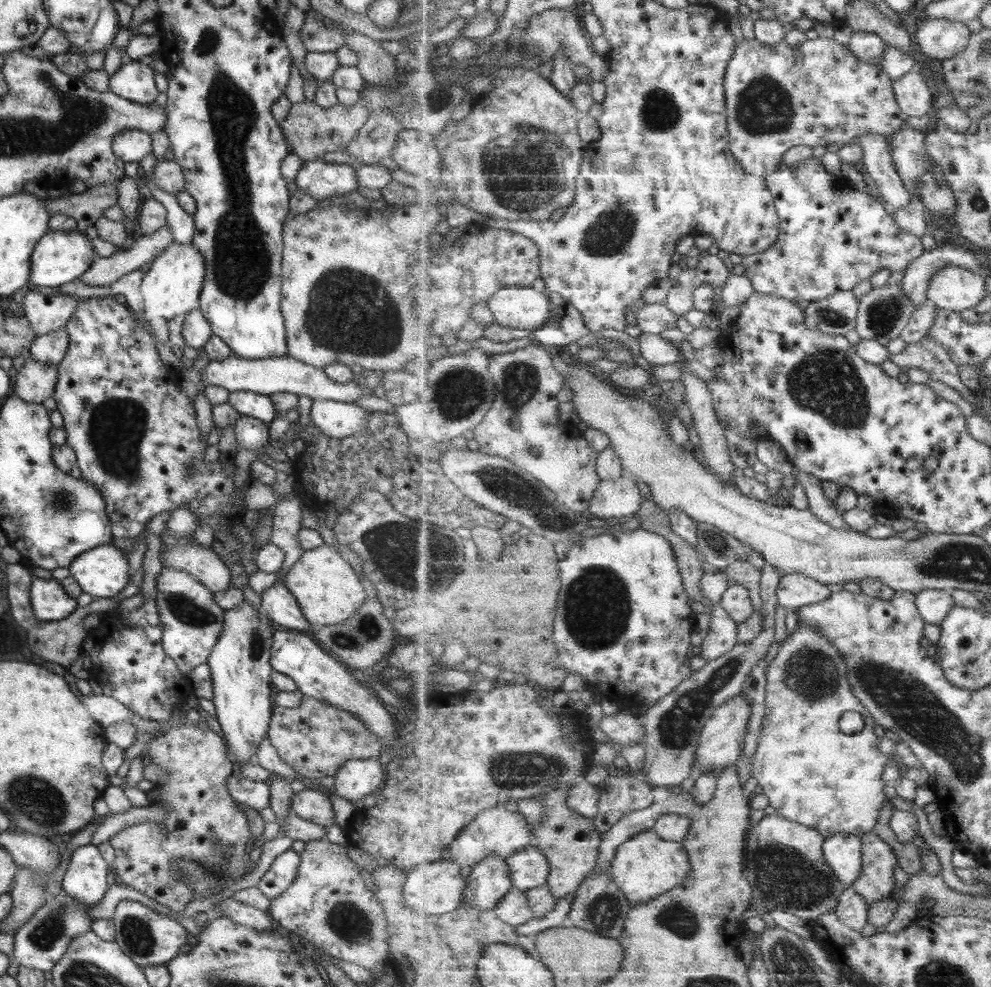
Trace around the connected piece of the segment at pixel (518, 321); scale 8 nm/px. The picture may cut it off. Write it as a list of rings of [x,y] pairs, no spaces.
[[[507,287],[496,292],[488,300],[488,308],[494,316],[493,322],[506,327],[525,330],[542,330],[552,316],[552,304],[547,292],[537,292],[532,287]]]

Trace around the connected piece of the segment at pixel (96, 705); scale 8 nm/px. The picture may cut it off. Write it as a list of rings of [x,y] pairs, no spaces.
[[[90,693],[88,696],[81,696],[81,704],[85,712],[100,724],[103,730],[116,722],[130,722],[130,715],[137,715],[131,712],[125,705],[119,704],[117,700],[106,695],[95,696]]]

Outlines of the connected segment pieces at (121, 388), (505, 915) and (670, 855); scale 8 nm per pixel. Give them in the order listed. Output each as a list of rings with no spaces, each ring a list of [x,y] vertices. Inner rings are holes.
[[[112,296],[81,298],[75,308],[64,324],[69,344],[62,361],[55,366],[57,380],[52,397],[62,418],[65,444],[75,453],[80,478],[94,486],[105,502],[112,538],[137,538],[152,516],[172,512],[185,503],[191,508],[196,525],[199,524],[197,517],[203,514],[204,523],[213,531],[221,529],[233,534],[229,528],[235,521],[243,521],[253,537],[259,524],[259,512],[264,509],[249,512],[244,507],[243,514],[233,512],[230,500],[231,477],[235,469],[233,460],[205,461],[203,455],[207,444],[199,439],[193,404],[177,386],[177,372],[167,370],[168,366],[159,359],[151,335],[138,326],[130,309],[125,304],[118,304]],[[188,465],[194,469],[188,471]],[[217,512],[221,514],[220,519],[215,515]]]
[[[515,887],[499,900],[499,904],[493,908],[493,911],[507,924],[515,927],[530,922],[535,916],[525,891]]]
[[[654,830],[644,831],[621,844],[610,868],[613,880],[633,904],[652,901],[675,889],[688,878],[689,873],[692,873],[691,855],[684,843],[663,839]]]

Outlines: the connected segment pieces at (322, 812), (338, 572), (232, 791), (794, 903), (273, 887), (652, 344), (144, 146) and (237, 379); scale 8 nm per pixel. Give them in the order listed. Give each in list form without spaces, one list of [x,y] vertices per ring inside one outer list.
[[[303,789],[295,793],[290,800],[290,810],[299,818],[312,822],[317,826],[335,824],[329,799],[313,789]]]
[[[324,544],[313,550],[301,552],[297,562],[285,573],[283,584],[297,601],[299,611],[310,626],[313,624],[318,627],[341,624],[367,598],[359,577],[355,575],[352,567],[333,547]]]
[[[235,775],[226,776],[224,787],[228,795],[238,804],[247,804],[255,811],[268,806],[269,789],[267,782],[255,782]]]
[[[776,813],[766,815],[756,825],[752,825],[746,838],[744,872],[754,888],[753,903],[762,905],[768,911],[784,910],[807,920],[817,920],[825,913],[835,911],[847,886],[840,881],[825,858],[825,839],[821,832],[811,826],[793,822]]]
[[[290,848],[281,852],[261,876],[257,890],[268,900],[280,895],[295,878],[299,861],[298,854]]]
[[[643,333],[638,340],[642,357],[652,364],[673,364],[685,361],[676,343],[658,334]]]
[[[138,129],[118,133],[111,144],[112,154],[124,162],[141,162],[152,152],[149,134]]]
[[[235,355],[224,360],[209,361],[200,371],[200,381],[203,386],[219,386],[228,392],[254,392],[265,395],[280,392],[290,392],[297,396],[308,396],[310,399],[325,399],[335,402],[355,403],[364,395],[373,395],[374,390],[366,387],[360,389],[353,381],[341,384],[325,376],[322,369],[305,365],[290,357],[265,358],[259,360],[243,360]]]

